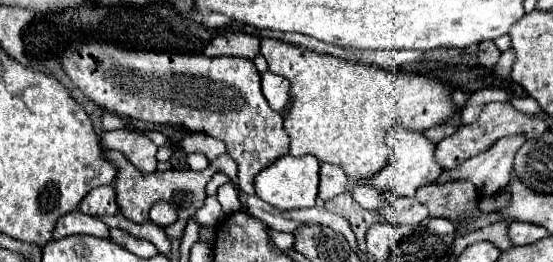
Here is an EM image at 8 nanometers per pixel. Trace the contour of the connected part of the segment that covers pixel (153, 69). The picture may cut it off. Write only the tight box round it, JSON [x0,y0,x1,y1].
[60,38,290,194]

